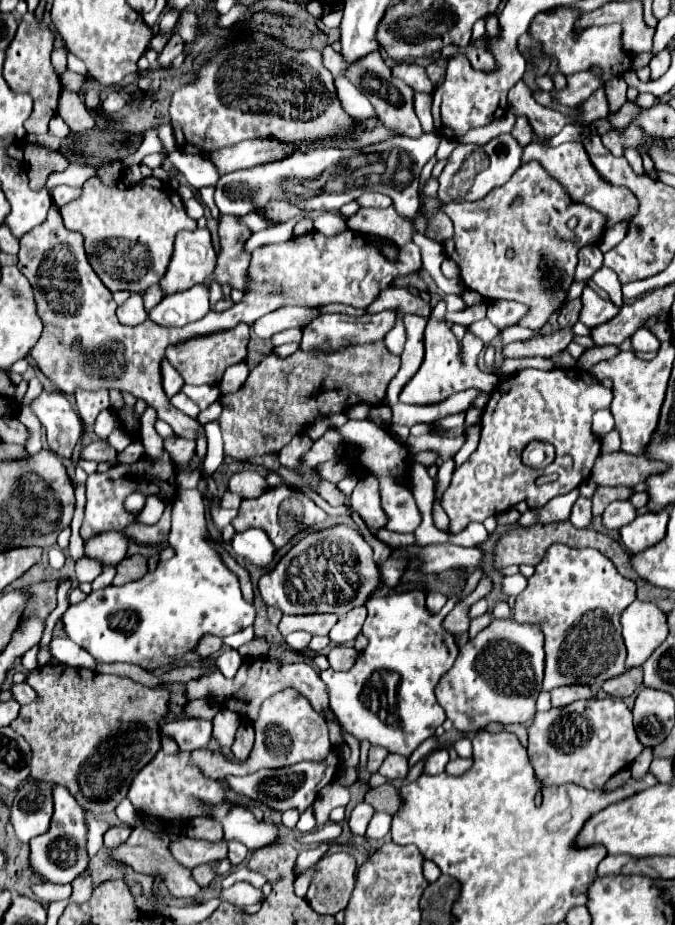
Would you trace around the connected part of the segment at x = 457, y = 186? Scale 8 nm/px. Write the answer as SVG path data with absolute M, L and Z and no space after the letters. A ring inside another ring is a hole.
M501 134L487 144L459 144L453 154L449 156L441 176L439 176L439 200L443 204L447 202L473 202L483 198L487 192L491 192L497 186L503 186L511 174L521 164L521 152L523 148L517 144L517 140L511 134Z

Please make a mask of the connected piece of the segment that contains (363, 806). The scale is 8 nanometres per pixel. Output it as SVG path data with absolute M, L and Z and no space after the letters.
M361 802L355 806L355 810L351 812L351 818L349 818L349 826L351 826L351 832L353 834L365 834L365 828L373 816L373 806L369 806L367 802Z

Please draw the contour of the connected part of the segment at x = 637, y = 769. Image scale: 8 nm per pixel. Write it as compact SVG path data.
M645 748L645 754L639 756L633 764L631 764L631 778L633 780L641 780L643 774L647 774L649 770L649 764L651 764L651 748Z

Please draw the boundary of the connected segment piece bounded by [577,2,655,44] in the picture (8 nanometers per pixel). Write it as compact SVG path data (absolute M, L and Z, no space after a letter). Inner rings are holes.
M607 2L605 6L581 16L577 28L613 22L623 24L623 44L653 44L655 28L645 24L641 2Z

